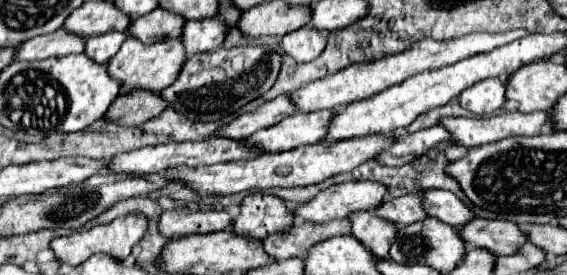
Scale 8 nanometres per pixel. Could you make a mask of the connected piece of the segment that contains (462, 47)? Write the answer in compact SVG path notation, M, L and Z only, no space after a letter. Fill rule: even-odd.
M508 31L508 33L498 33L498 35L490 35L490 33L474 33L474 35L466 35L466 37L456 37L456 39L448 39L448 41L434 41L434 39L422 39L418 43L414 43L412 47L408 47L402 53L394 53L388 55L384 59L378 61L370 61L370 63L354 63L334 75L328 75L320 81L308 83L300 89L296 89L294 93L290 93L292 101L296 103L298 111L320 111L320 109L336 109L340 105L348 105L354 101L362 101L368 99L396 83L402 83L404 79L408 79L408 75L418 75L420 71L428 71L432 67L444 67L448 63L456 63L468 55L478 55L478 53L488 53L500 45L506 45L514 39L524 37L526 31Z

